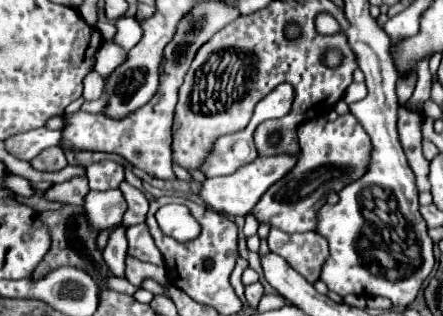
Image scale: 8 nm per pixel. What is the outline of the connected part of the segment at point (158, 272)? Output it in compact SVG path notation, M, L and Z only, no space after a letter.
M126 255L126 279L128 279L134 287L140 287L140 283L142 283L146 277L156 279L158 283L166 283L166 269L164 269L164 267L158 267L158 265L142 263L142 261L138 261L136 257Z

